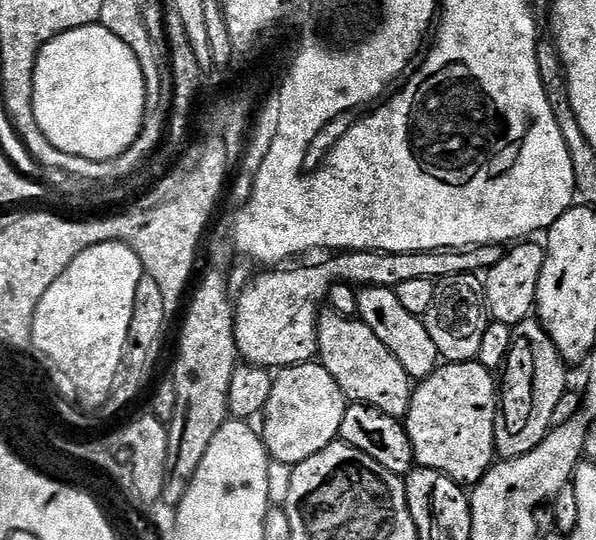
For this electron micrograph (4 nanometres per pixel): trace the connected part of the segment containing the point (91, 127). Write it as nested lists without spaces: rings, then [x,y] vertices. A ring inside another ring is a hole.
[[[102,24],[71,29],[40,48],[32,96],[35,128],[39,136],[45,137],[58,151],[66,151],[66,155],[74,155],[81,162],[114,160],[135,144],[144,126],[144,104],[148,97],[150,91],[144,85],[142,67],[134,51]]]

